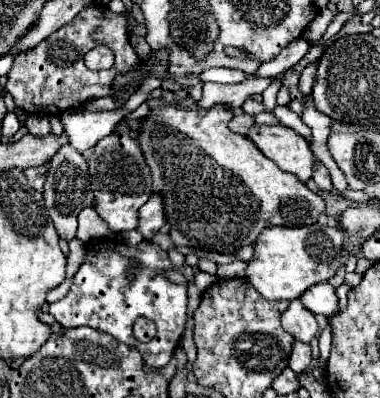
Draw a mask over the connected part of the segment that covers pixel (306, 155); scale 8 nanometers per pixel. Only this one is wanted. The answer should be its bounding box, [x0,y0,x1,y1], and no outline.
[246,124,314,182]

